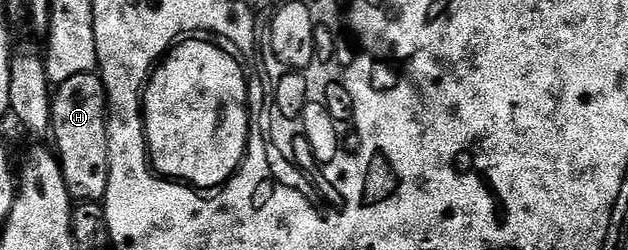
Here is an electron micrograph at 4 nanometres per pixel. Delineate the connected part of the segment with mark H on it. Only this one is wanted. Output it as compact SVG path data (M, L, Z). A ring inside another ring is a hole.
M80 73L76 77L68 77L68 81L53 88L50 100L50 125L55 143L53 146L56 148L64 185L71 200L105 200L108 185L107 114L106 86L97 74Z

